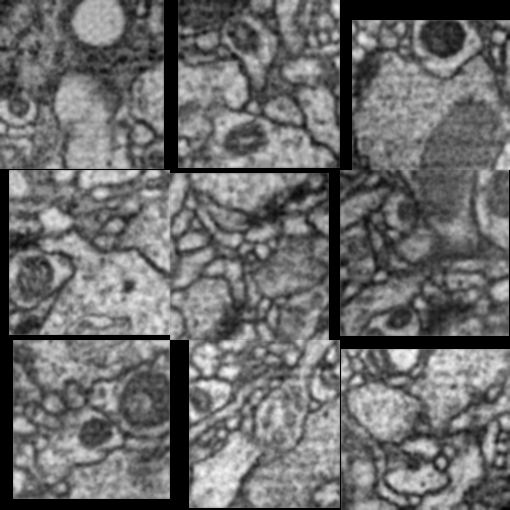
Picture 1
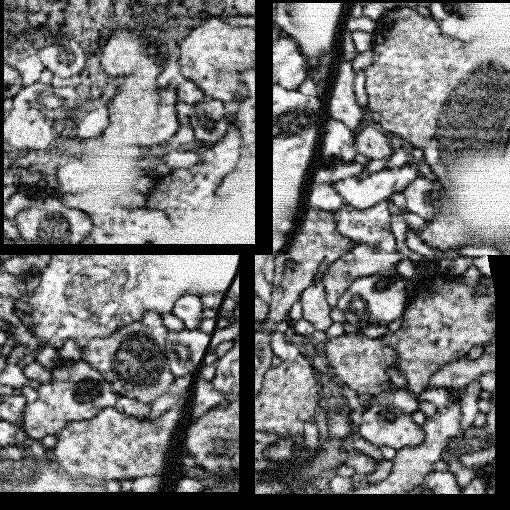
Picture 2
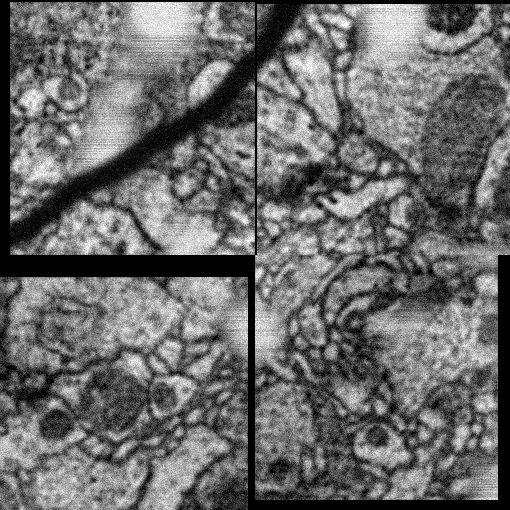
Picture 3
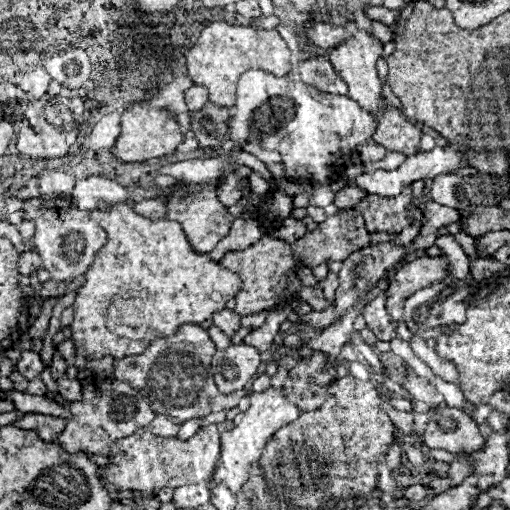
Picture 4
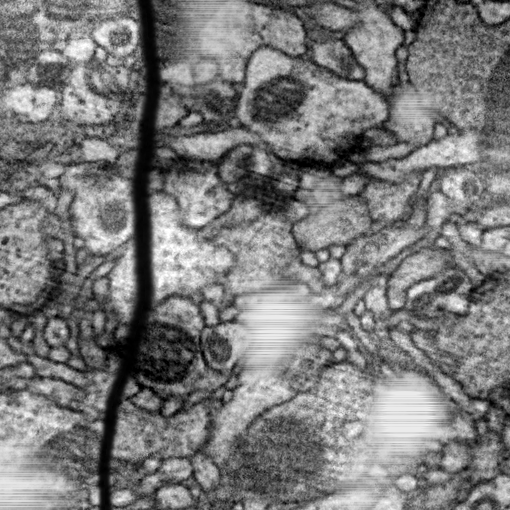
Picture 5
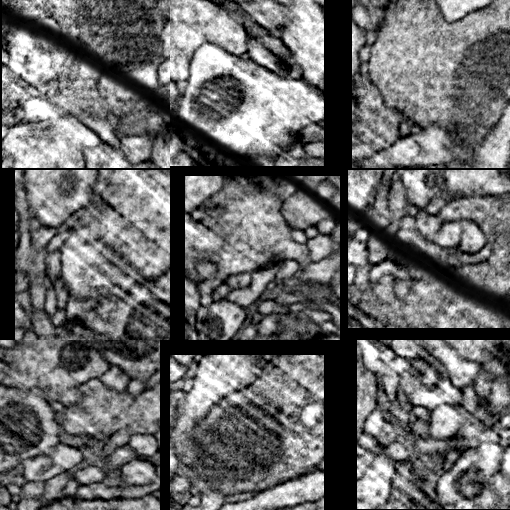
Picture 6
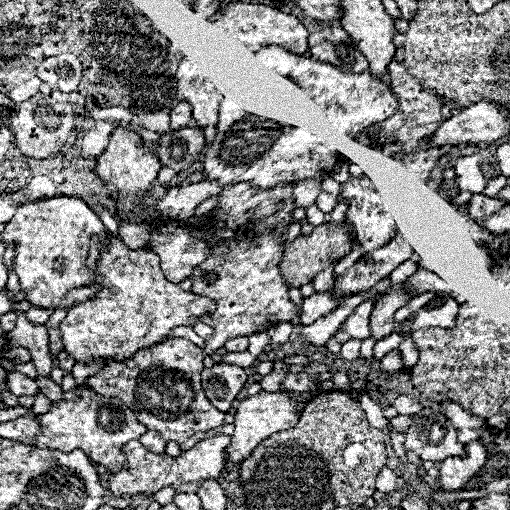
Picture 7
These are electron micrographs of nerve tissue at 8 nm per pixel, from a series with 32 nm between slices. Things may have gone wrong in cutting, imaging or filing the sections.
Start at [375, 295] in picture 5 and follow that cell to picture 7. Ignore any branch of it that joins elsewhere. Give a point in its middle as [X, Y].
[357, 324]

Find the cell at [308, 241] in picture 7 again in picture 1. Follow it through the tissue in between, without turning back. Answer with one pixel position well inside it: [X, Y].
[291, 268]

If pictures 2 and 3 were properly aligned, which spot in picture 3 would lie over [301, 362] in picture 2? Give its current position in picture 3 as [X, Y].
[298, 380]

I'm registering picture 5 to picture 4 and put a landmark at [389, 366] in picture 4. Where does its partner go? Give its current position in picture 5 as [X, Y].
[388, 354]

